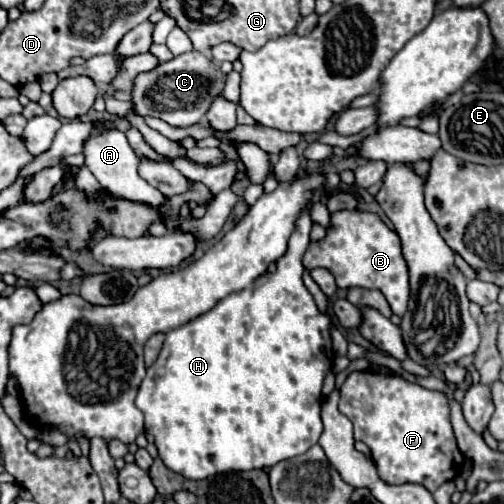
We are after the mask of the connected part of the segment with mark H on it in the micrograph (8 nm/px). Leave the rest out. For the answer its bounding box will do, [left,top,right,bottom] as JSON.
[135,211,333,479]

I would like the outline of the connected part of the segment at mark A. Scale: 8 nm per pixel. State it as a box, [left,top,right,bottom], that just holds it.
[85,129,167,209]

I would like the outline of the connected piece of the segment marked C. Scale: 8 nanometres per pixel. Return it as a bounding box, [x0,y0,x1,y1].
[131,51,225,127]

